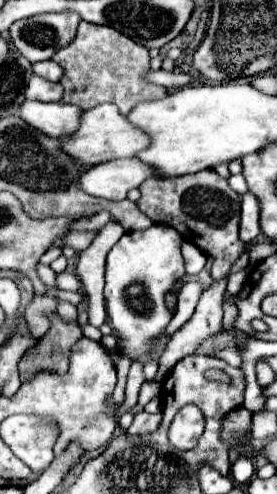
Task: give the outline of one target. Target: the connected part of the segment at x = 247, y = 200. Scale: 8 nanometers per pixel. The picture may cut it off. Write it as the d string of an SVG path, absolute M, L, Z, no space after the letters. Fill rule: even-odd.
M254 193L242 195L242 221L240 221L240 239L250 243L260 235L260 203Z

